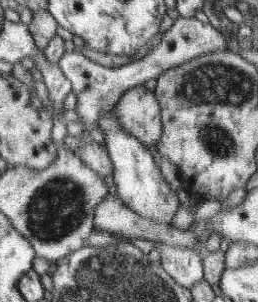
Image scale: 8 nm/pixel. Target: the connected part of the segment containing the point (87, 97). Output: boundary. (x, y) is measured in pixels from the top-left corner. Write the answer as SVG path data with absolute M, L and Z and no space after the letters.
M180 16L174 21L167 22L166 25L167 31L158 37L158 41L155 42L147 56L141 58L141 60L131 62L129 65L125 64L125 66L119 66L119 68L105 68L105 66L101 66L101 64L95 64L95 62L91 62L91 60L85 58L82 53L78 53L78 51L69 52L69 54L65 53L59 60L57 66L59 66L61 73L63 73L63 75L69 79L69 82L71 82L72 93L75 94L77 99L76 110L71 114L71 117L78 119L78 121L81 120L82 127L83 124L86 124L86 126L91 126L91 128L97 128L99 127L102 114L106 114L108 110L112 110L121 98L121 95L131 87L143 85L147 80L157 79L167 70L186 64L199 56L216 50L228 50L227 39L225 39L221 32L219 32L211 23L199 21L195 17L187 18Z

